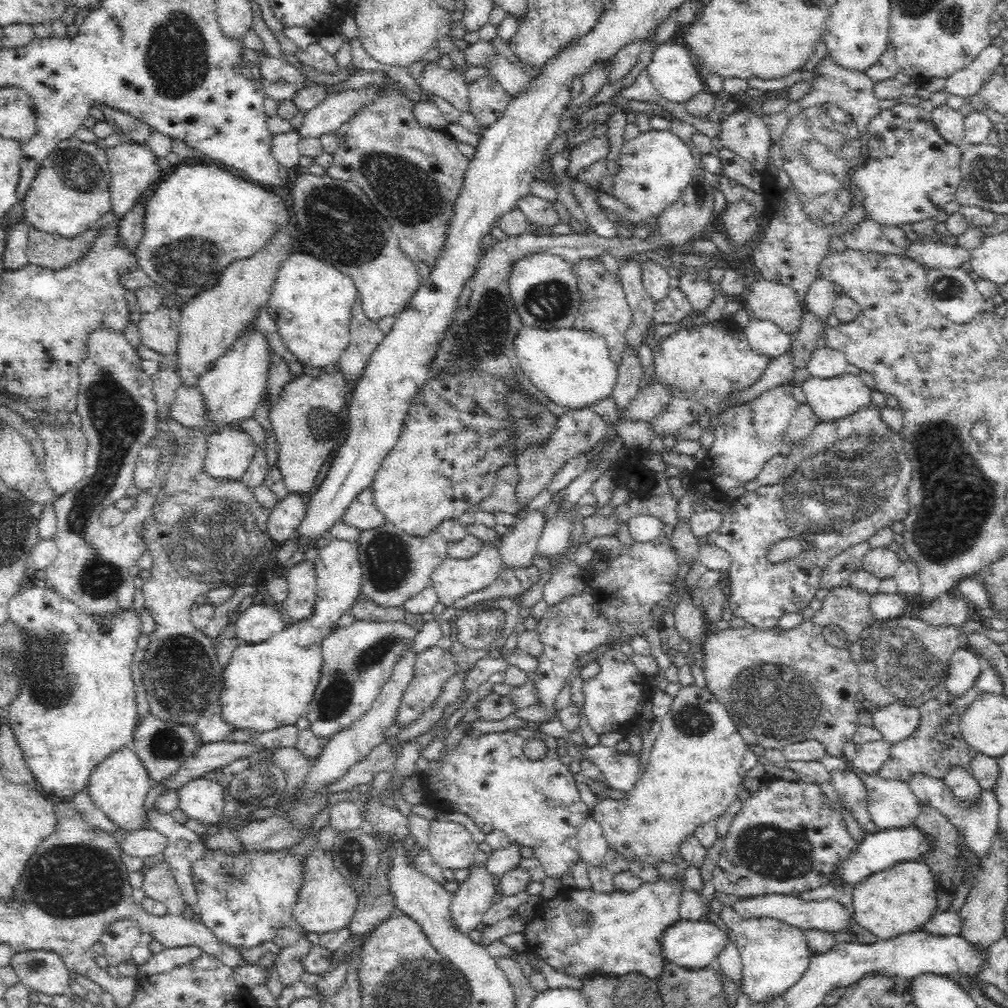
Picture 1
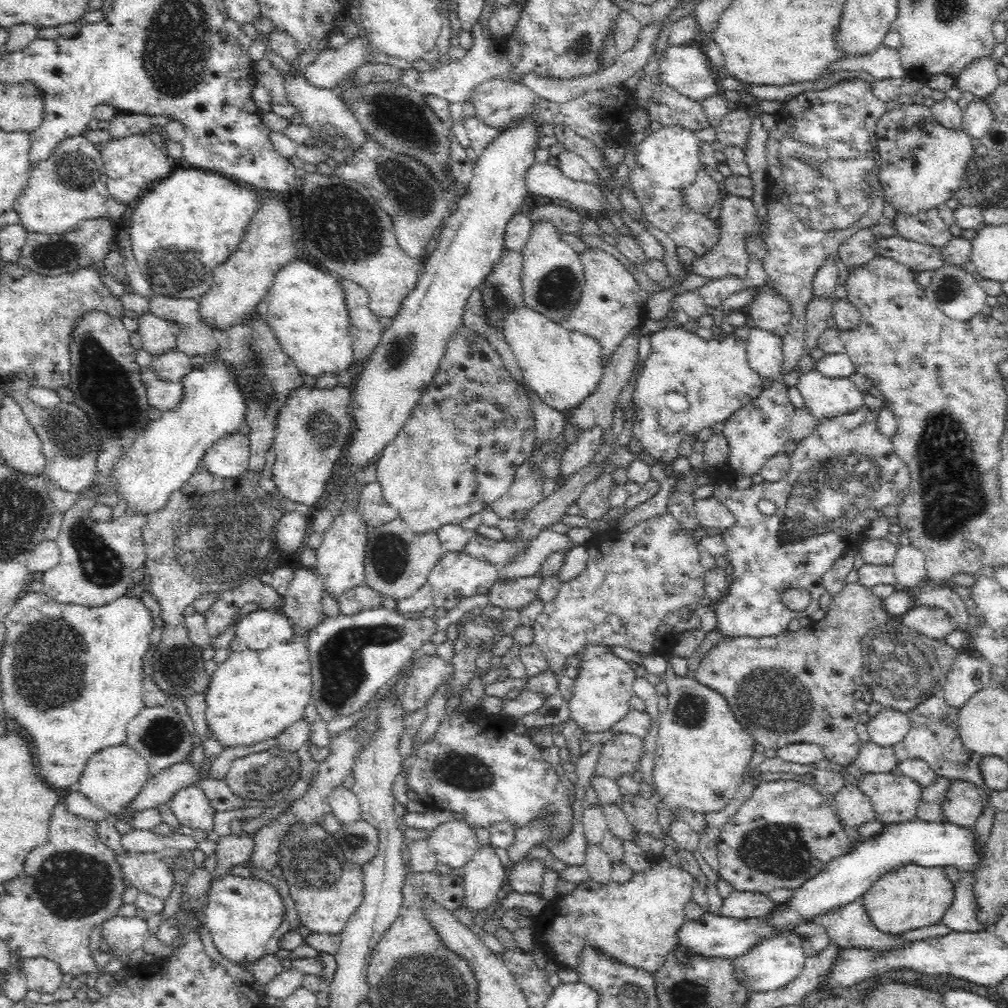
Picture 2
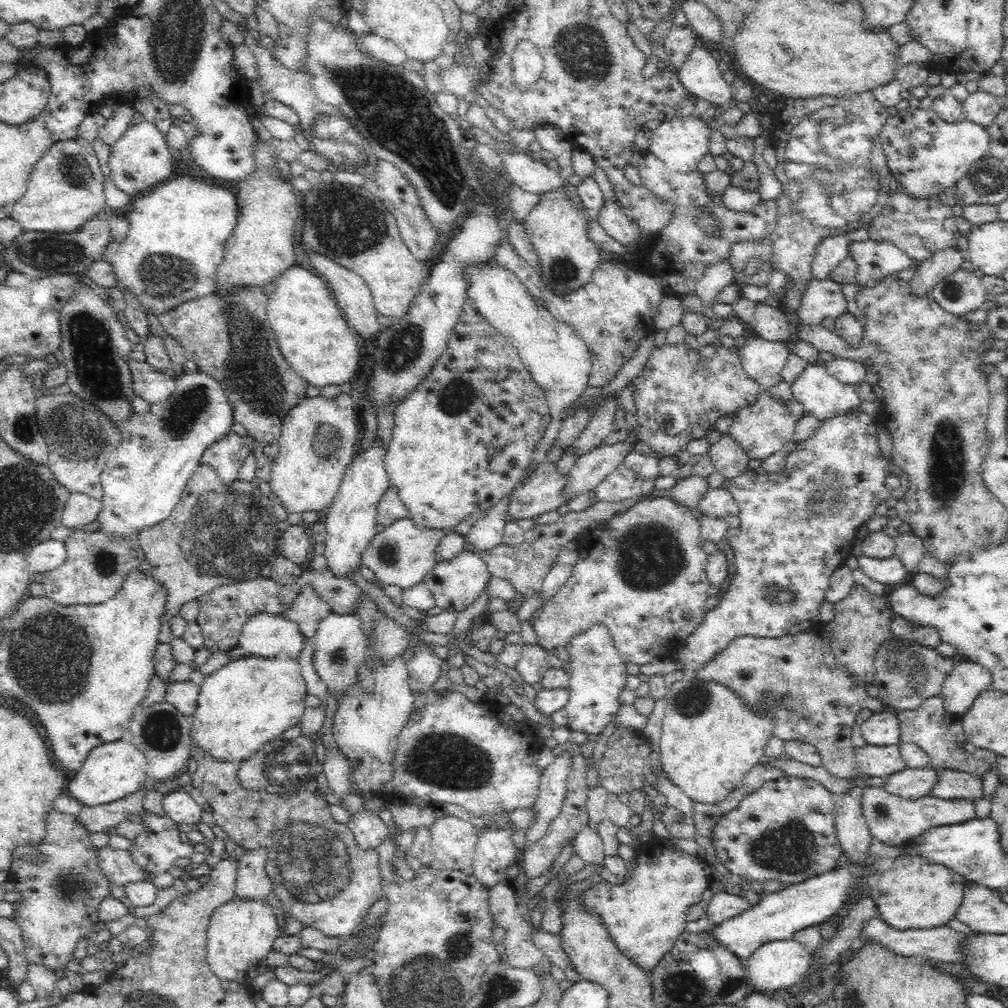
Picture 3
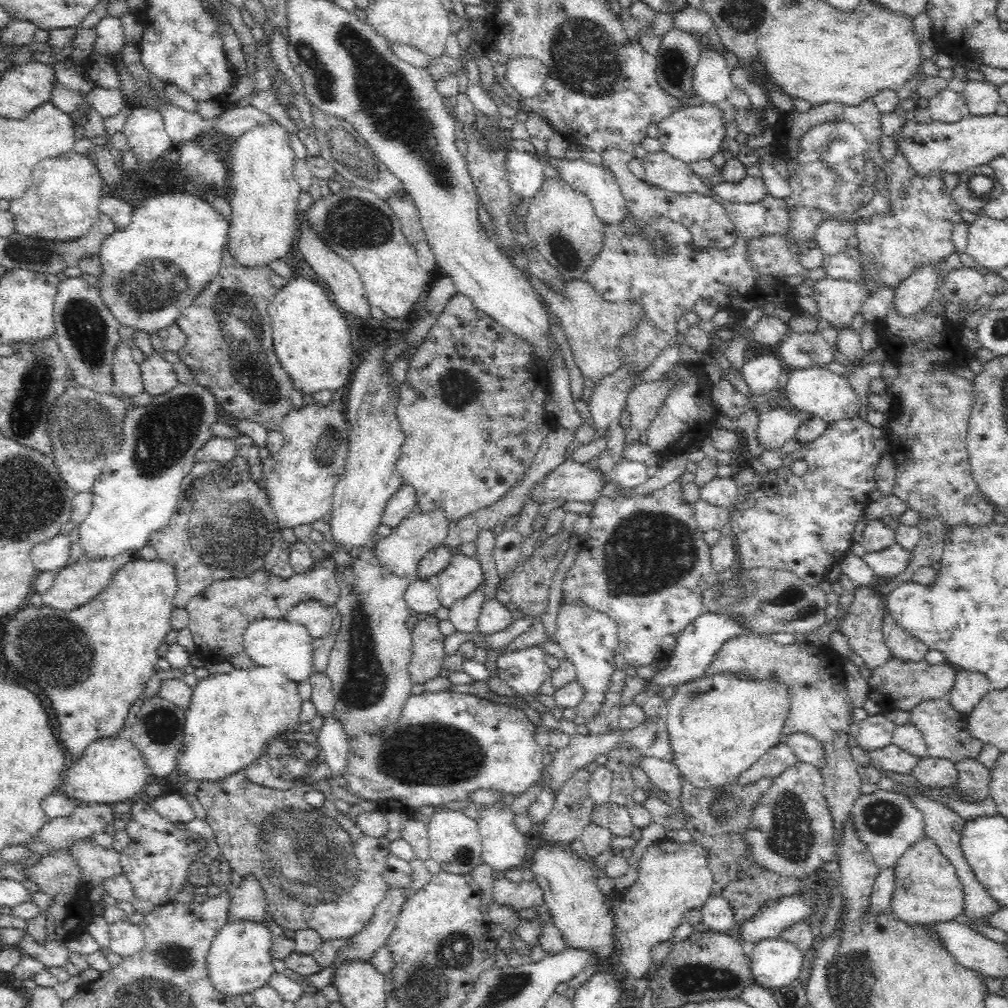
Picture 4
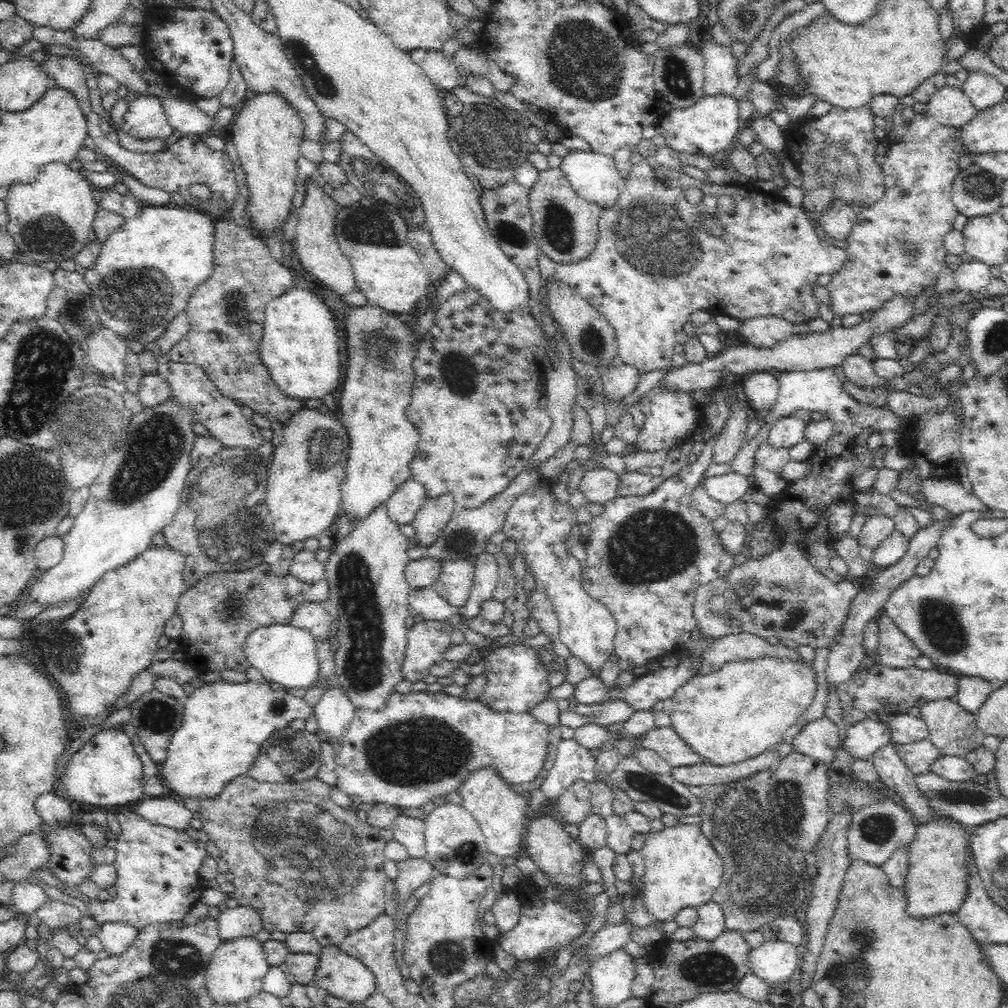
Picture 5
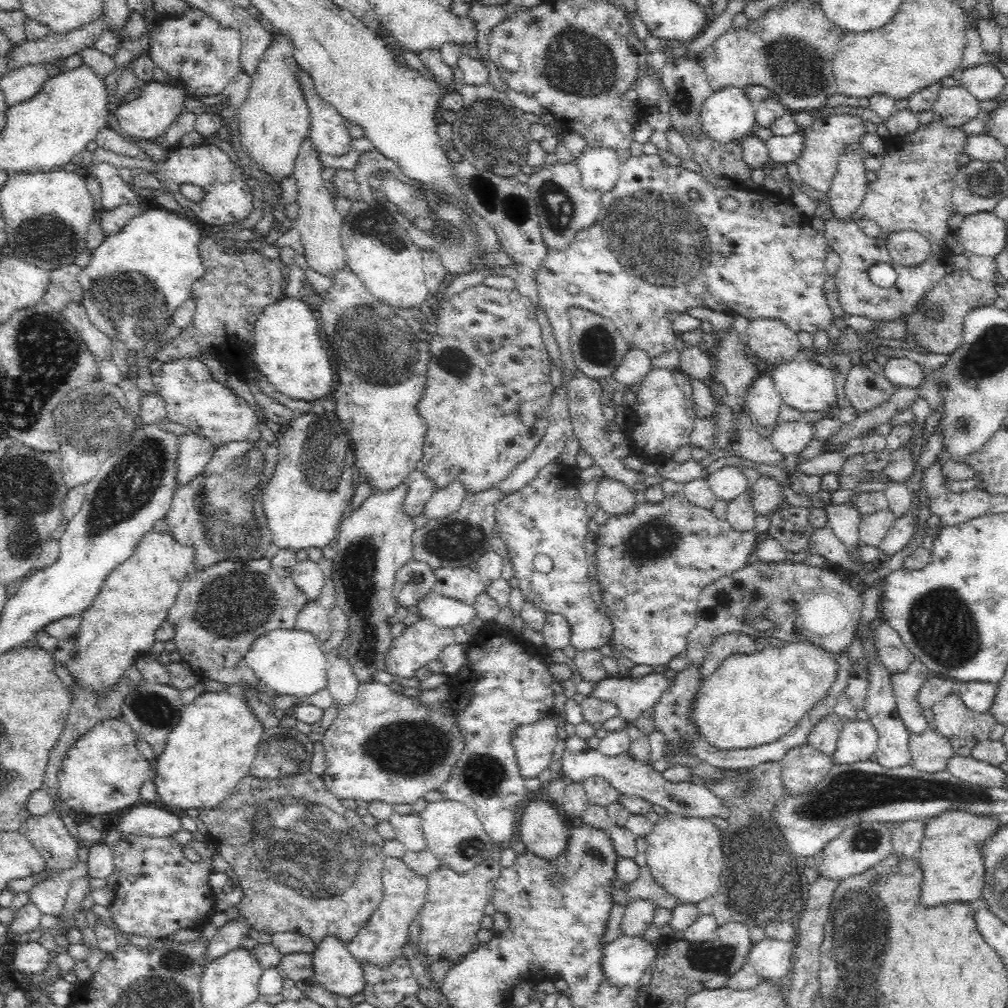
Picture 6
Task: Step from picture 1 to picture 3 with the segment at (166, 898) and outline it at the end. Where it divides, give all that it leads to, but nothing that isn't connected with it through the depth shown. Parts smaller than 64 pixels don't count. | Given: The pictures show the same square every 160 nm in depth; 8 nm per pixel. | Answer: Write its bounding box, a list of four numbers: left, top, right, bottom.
[96,846,147,886]

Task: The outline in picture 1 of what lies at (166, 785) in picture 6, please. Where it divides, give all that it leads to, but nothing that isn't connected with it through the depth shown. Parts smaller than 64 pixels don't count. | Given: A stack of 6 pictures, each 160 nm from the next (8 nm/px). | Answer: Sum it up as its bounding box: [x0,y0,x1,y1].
[217,538,363,732]

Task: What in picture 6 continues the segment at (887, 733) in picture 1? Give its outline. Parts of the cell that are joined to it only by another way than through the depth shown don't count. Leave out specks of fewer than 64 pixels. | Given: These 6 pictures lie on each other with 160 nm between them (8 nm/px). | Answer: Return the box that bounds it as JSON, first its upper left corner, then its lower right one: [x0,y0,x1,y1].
[831,719,879,764]

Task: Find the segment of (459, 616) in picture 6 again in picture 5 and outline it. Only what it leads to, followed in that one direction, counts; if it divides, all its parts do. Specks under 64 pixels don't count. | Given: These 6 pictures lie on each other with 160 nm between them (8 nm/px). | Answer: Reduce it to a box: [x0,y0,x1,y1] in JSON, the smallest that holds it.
[408,587,461,622]

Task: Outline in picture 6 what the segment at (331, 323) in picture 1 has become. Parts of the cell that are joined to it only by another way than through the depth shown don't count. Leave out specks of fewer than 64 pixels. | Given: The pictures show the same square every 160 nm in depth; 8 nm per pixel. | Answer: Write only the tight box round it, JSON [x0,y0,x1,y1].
[252,297,334,400]

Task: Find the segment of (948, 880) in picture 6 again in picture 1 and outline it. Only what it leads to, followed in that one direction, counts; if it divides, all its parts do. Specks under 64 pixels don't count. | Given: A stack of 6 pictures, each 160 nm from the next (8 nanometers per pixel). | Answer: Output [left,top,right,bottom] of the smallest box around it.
[853,860,937,940]

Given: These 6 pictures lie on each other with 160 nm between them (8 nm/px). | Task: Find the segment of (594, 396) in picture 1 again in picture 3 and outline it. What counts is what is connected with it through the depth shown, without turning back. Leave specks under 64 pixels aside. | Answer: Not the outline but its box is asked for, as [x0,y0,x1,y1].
[462,259,591,484]

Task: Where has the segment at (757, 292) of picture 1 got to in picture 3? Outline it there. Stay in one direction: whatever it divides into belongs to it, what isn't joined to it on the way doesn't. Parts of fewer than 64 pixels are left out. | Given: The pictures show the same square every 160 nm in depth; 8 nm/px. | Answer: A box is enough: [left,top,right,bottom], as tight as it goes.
[753,302,790,342]

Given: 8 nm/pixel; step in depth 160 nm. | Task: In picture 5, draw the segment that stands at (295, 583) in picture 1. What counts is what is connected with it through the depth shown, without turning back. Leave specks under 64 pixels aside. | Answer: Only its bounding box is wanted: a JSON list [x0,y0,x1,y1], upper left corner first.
[291,602,331,640]

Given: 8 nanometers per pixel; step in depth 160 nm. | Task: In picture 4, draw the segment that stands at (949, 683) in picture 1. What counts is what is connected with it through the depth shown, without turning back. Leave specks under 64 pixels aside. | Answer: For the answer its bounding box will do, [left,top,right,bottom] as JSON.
[950,670,991,713]

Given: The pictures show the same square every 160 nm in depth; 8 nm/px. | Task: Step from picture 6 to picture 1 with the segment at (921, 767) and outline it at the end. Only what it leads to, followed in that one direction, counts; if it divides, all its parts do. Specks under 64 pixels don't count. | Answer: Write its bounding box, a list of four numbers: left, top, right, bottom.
[850,739,891,775]

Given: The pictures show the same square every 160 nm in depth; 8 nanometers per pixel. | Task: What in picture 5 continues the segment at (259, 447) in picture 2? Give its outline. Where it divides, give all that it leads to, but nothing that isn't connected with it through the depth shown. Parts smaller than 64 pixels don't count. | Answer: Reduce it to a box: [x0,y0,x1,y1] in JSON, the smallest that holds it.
[167,217,304,422]

